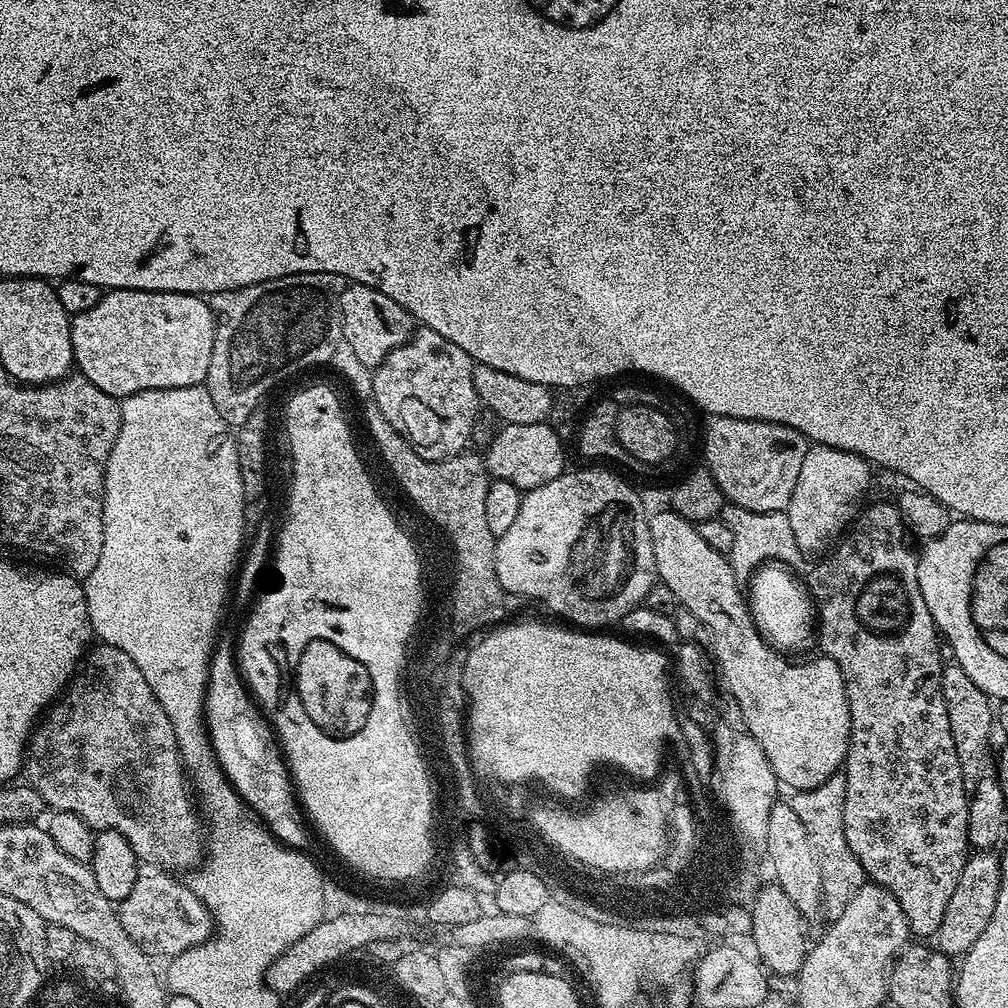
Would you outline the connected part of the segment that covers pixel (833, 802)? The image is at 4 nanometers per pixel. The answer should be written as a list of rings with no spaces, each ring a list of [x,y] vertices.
[[[843,771],[835,772],[822,786],[814,786],[805,792],[796,792],[790,803],[794,814],[802,818],[806,834],[812,843],[814,854],[818,858],[818,870],[822,878],[825,897],[844,902],[852,897],[866,883],[866,877],[854,850],[846,842],[844,833],[844,803],[846,802],[846,778]]]

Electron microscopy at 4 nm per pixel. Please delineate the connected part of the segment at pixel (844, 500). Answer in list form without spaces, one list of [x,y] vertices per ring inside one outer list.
[[[825,444],[809,446],[806,458],[802,461],[802,470],[798,474],[798,486],[794,486],[794,498],[790,498],[790,506],[786,509],[790,518],[790,530],[794,530],[794,542],[798,542],[798,550],[804,553],[805,557],[819,557],[841,539],[842,533],[861,511],[860,499],[867,494],[868,487],[872,484],[872,472],[874,473],[873,465],[858,454],[850,454],[846,450],[838,450]]]

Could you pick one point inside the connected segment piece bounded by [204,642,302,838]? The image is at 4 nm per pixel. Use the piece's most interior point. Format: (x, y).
(247, 749)

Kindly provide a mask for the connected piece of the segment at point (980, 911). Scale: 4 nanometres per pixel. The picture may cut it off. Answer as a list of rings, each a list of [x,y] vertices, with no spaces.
[[[976,850],[969,855],[966,866],[962,866],[962,874],[958,874],[958,886],[954,886],[954,894],[950,894],[950,902],[946,902],[946,914],[942,914],[942,922],[934,937],[934,944],[945,957],[963,957],[965,952],[978,942],[982,930],[986,930],[990,922],[990,914],[994,914],[994,902],[998,900],[1000,885],[1000,857],[992,850]]]

